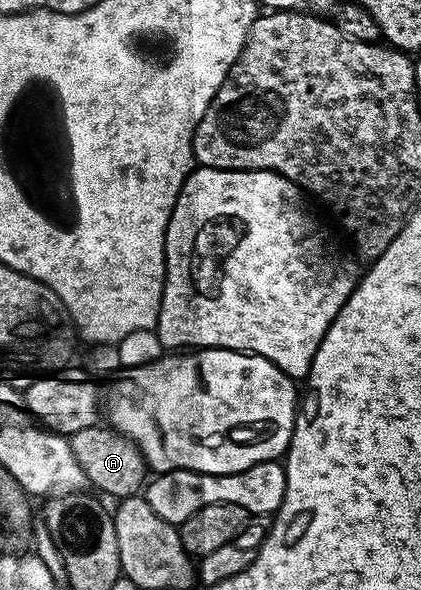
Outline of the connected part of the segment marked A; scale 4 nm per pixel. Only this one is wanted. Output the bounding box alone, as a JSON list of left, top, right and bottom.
[69,423,149,499]

